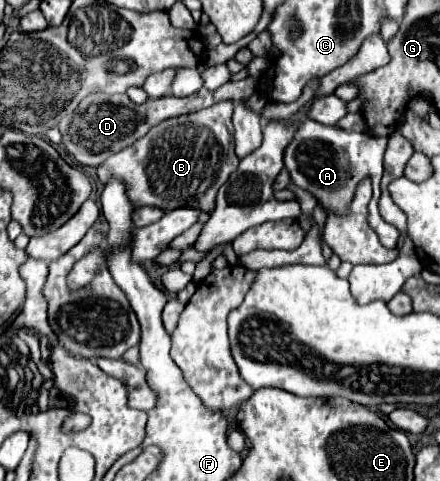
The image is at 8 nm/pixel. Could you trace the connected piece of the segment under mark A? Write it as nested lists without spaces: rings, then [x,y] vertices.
[[[311,119],[301,123],[289,143],[285,147],[285,169],[291,175],[291,181],[301,189],[309,191],[325,211],[345,211],[349,207],[349,199],[353,199],[353,191],[365,175],[371,175],[373,181],[373,199],[369,201],[369,227],[377,233],[385,247],[395,247],[399,239],[399,231],[385,223],[379,215],[377,201],[379,201],[379,181],[383,175],[383,153],[387,147],[387,137],[369,137],[367,133],[353,133],[343,131],[339,127],[329,127]]]

